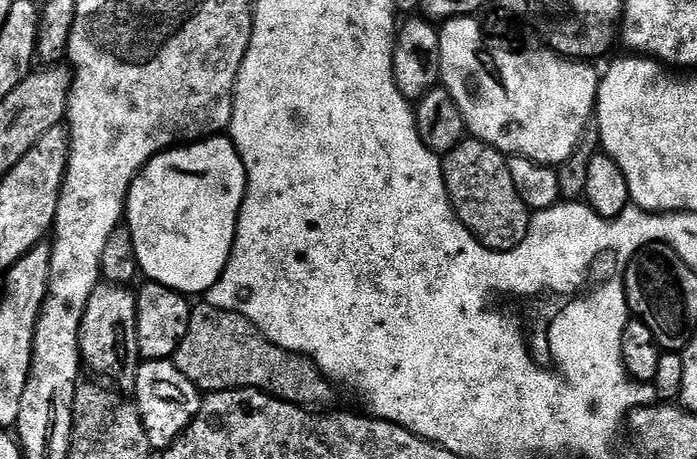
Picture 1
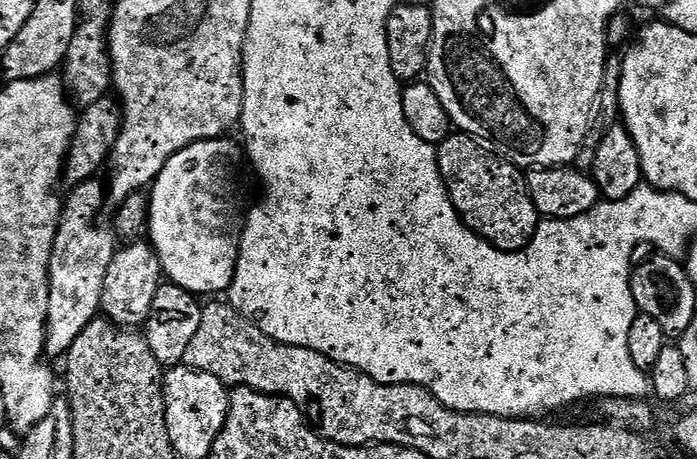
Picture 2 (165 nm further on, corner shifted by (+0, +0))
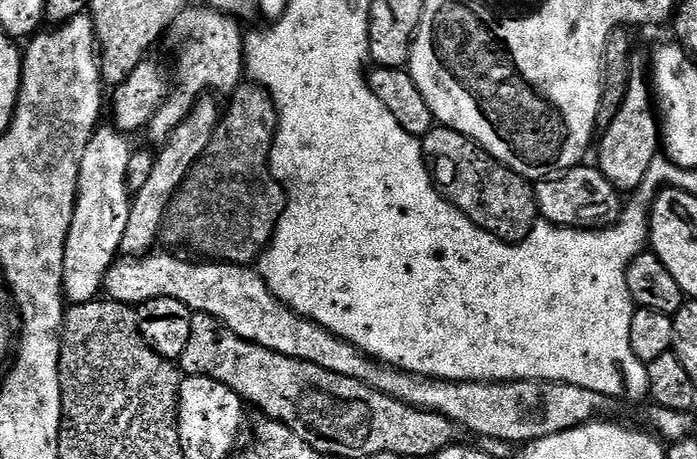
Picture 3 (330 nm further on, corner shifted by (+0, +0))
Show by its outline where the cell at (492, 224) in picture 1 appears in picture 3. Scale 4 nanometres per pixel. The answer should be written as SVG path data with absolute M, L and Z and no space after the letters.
M433 126L422 137L424 163L441 196L483 232L505 242L523 237L537 223L533 185L493 160L479 144L452 128Z

